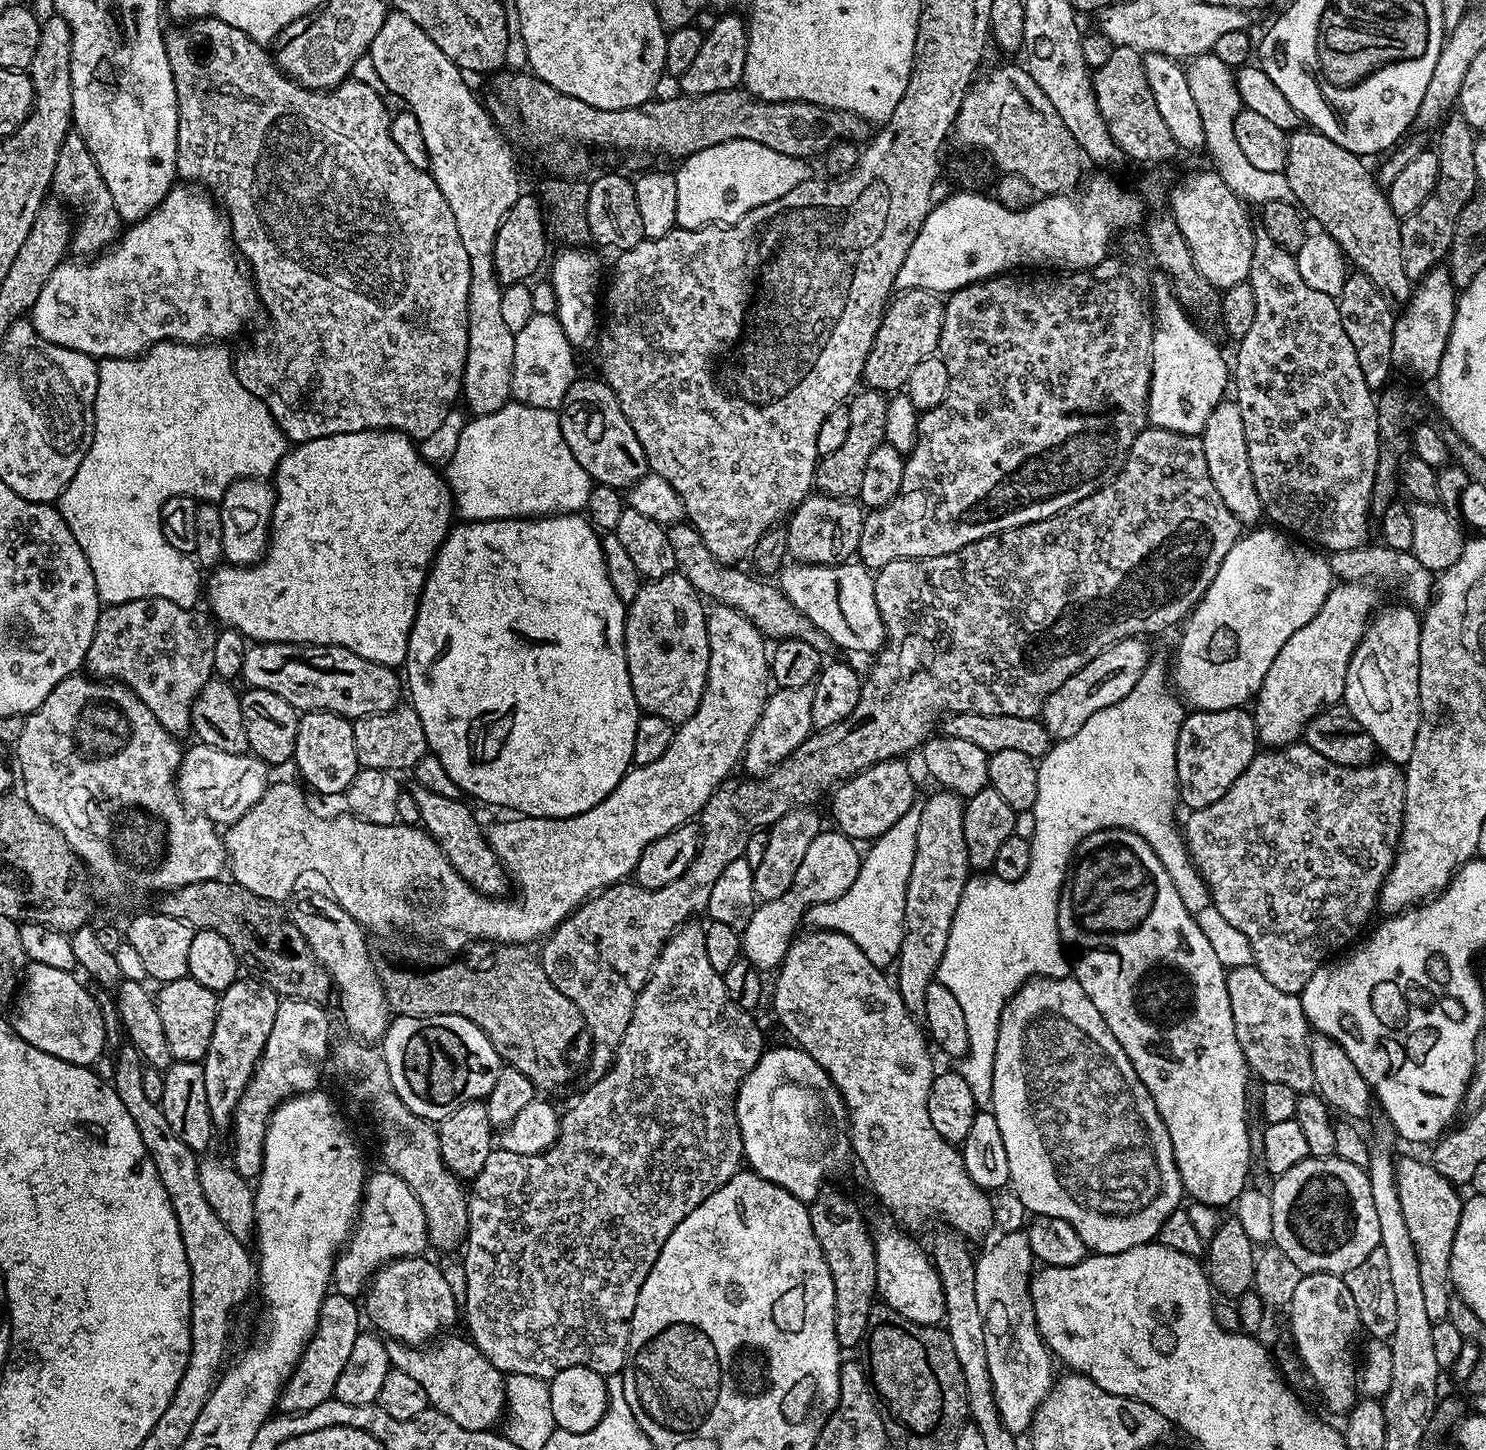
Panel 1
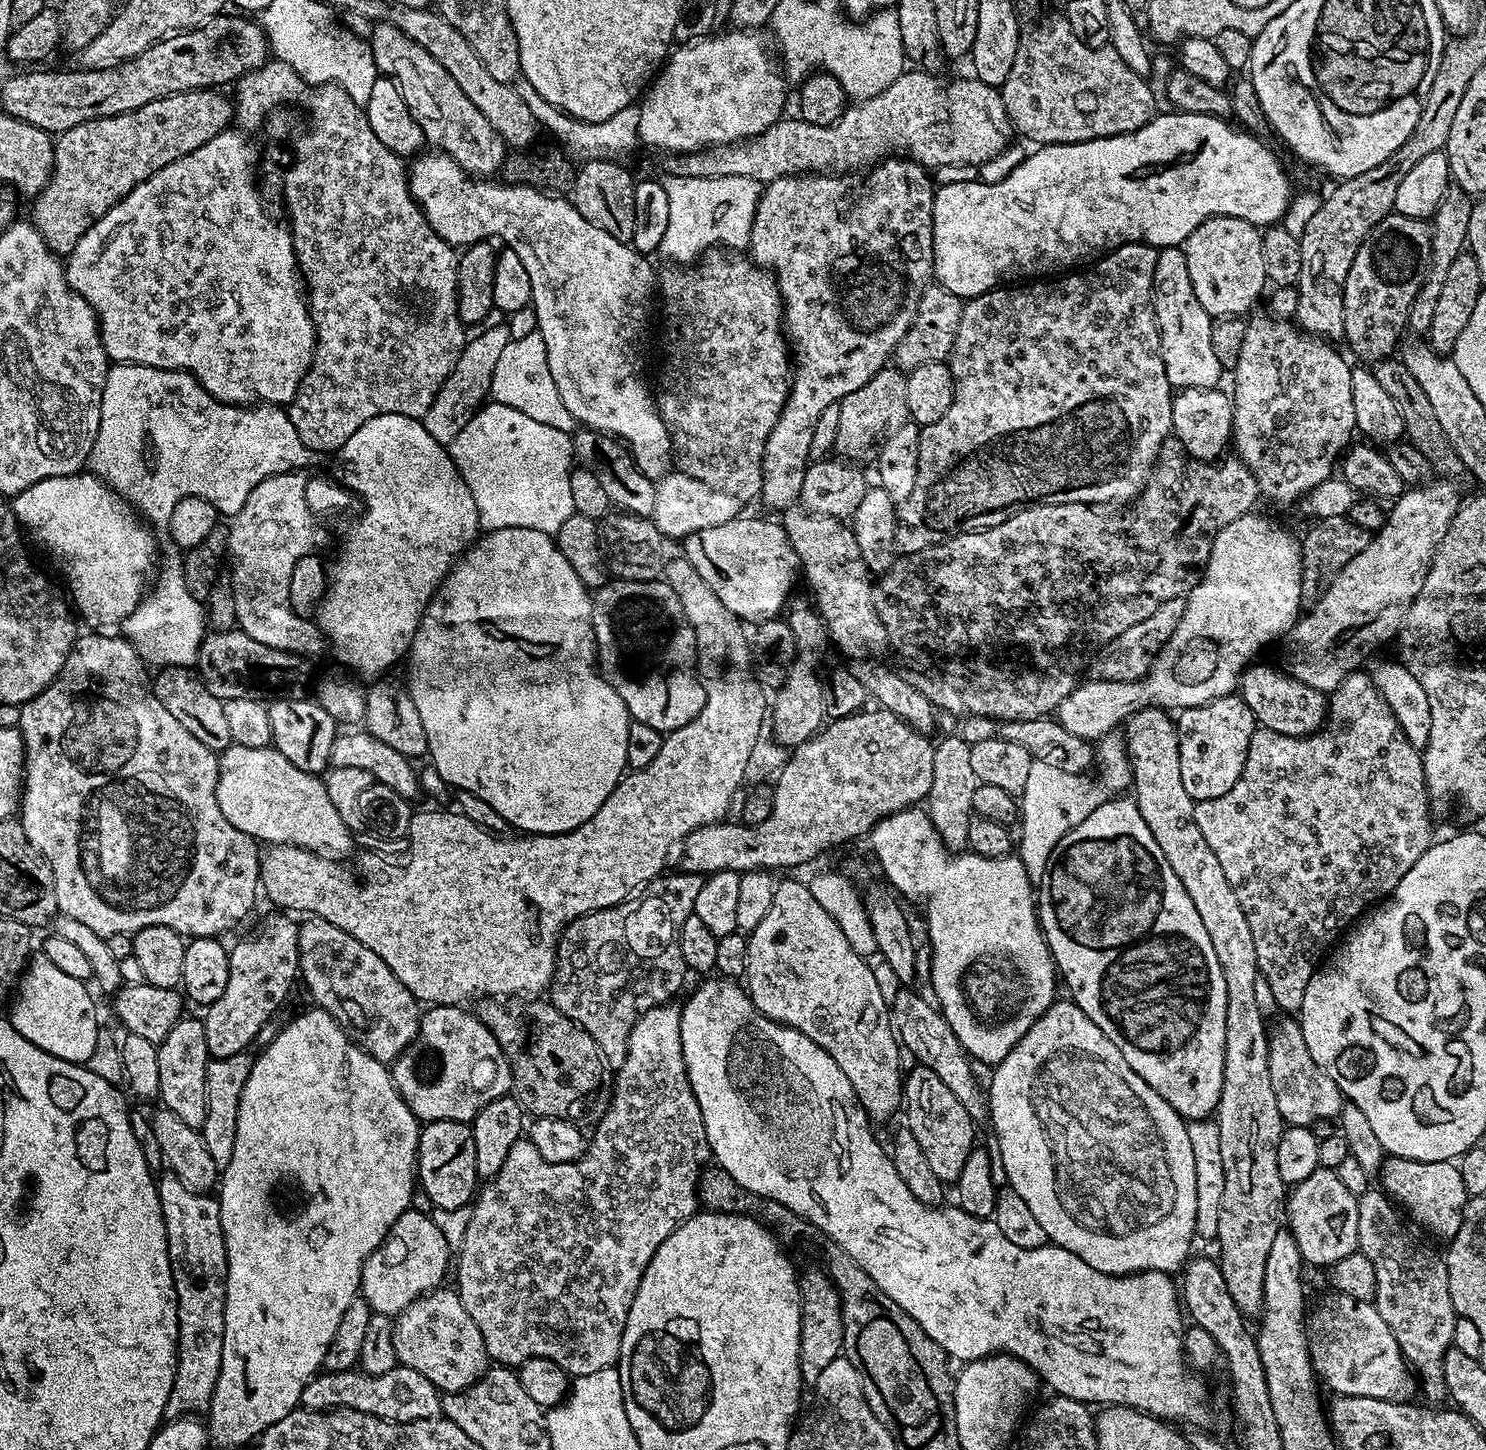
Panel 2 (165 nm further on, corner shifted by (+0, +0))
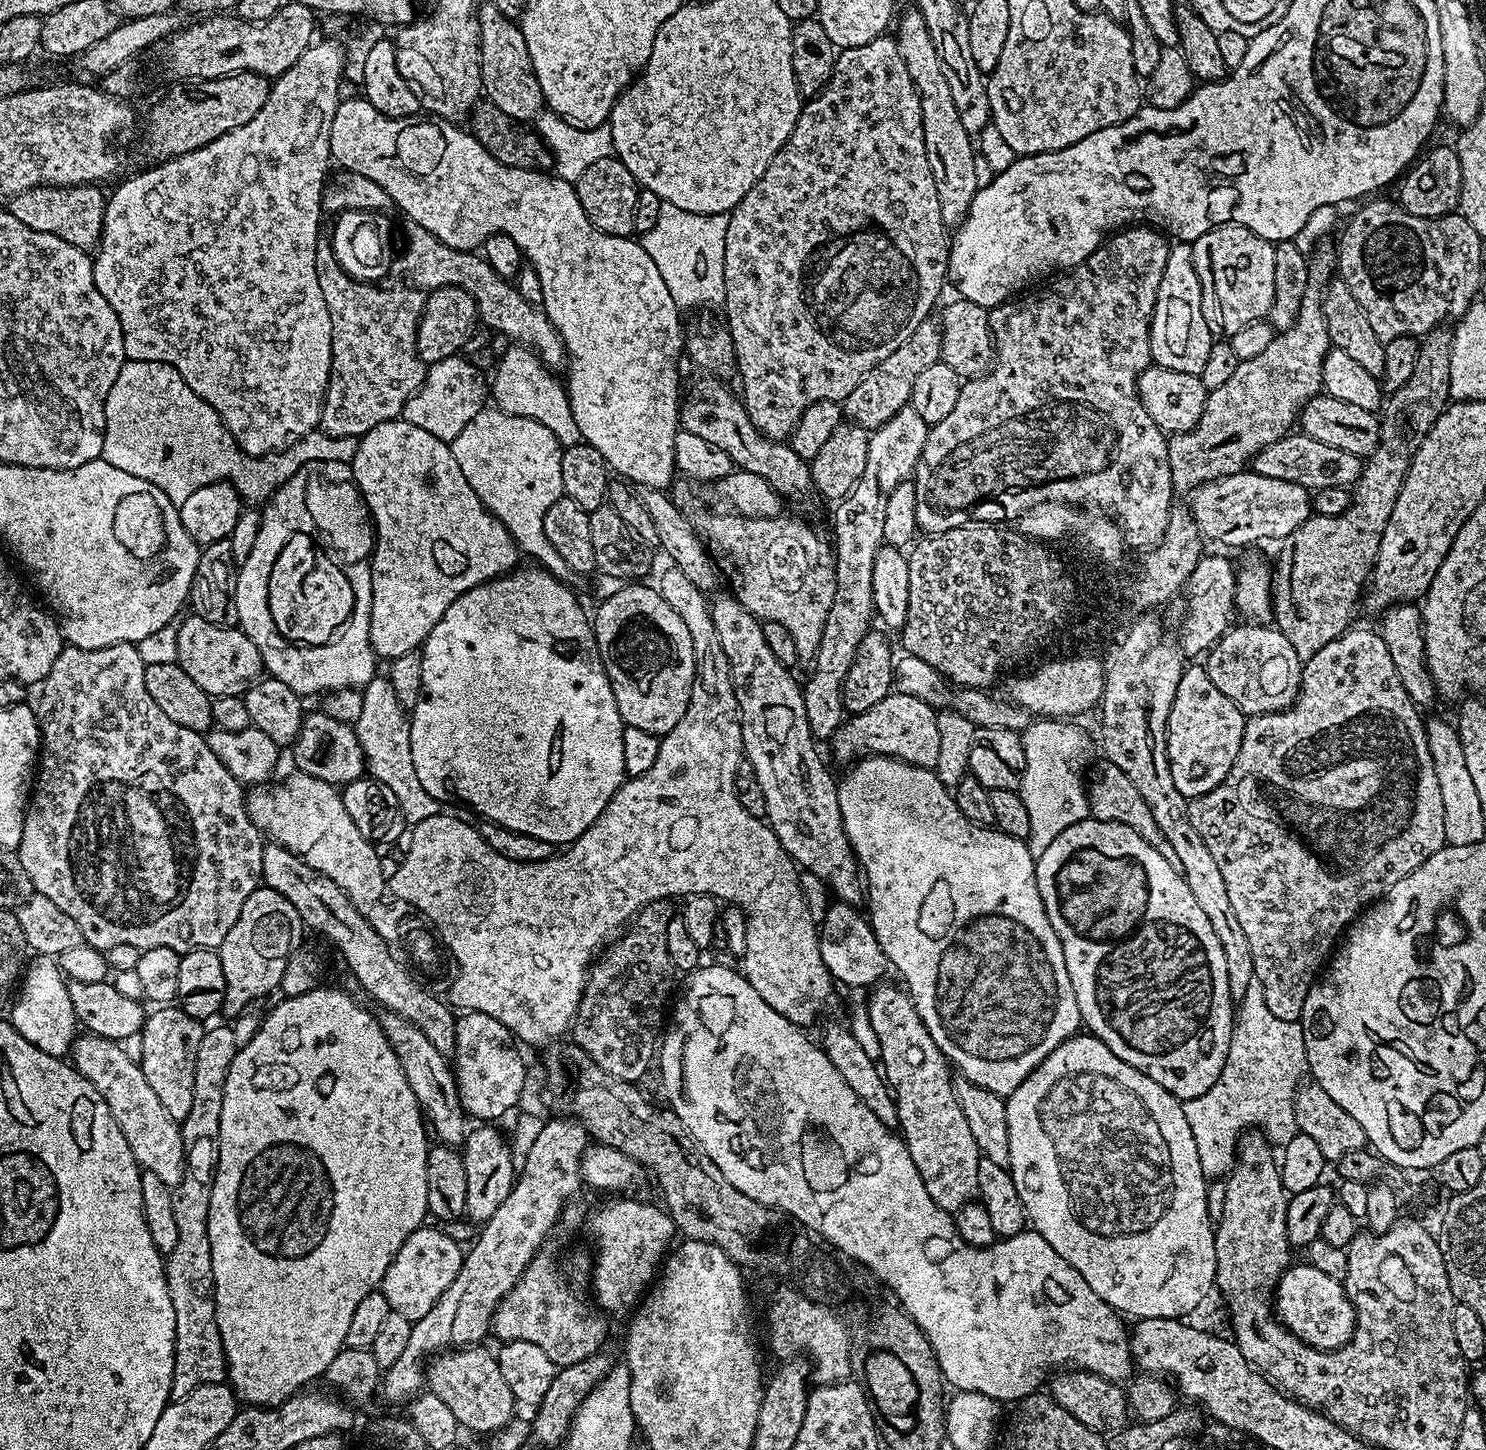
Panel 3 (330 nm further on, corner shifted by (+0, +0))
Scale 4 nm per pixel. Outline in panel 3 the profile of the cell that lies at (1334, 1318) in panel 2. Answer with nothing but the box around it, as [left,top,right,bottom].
[1274,1262,1356,1350]

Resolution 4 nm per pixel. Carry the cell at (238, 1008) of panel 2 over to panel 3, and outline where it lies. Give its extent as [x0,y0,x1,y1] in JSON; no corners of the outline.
[218,886,306,1016]

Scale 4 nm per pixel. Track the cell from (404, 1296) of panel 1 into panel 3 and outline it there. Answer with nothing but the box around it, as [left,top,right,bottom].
[426,1346,518,1434]

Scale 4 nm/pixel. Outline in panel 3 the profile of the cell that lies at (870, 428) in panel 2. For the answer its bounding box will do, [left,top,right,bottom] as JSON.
[842,318,942,430]

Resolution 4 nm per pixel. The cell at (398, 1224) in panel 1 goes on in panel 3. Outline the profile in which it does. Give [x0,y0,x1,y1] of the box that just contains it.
[379,1226,465,1322]

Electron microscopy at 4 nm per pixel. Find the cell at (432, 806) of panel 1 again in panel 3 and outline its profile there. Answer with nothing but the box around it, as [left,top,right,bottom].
[290,710,366,786]

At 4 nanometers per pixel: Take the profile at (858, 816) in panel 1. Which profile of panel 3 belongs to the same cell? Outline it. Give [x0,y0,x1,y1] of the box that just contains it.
[830,690,940,769]

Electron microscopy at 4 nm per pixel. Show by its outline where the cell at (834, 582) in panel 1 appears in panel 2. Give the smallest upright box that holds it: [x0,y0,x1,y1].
[682,514,801,626]

